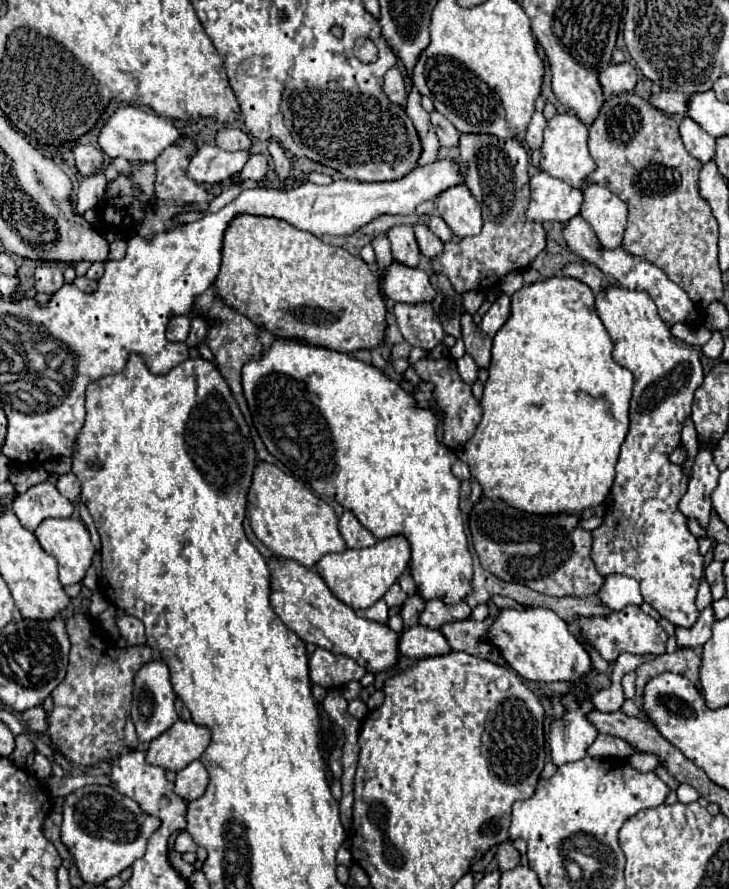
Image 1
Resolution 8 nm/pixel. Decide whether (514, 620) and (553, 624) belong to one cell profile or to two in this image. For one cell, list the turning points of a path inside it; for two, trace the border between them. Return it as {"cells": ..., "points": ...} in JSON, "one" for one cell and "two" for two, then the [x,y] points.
{"cells":"one","points":[[551,622]]}

